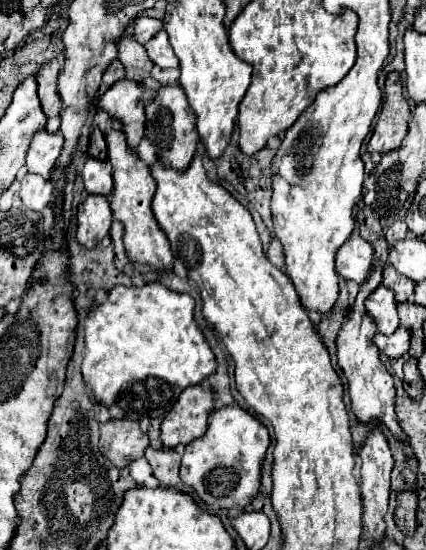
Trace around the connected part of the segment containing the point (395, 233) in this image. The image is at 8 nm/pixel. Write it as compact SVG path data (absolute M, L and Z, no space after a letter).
M400 220L400 222L394 222L394 224L388 228L388 232L386 232L386 240L388 240L388 244L392 246L392 244L404 240L406 234L408 234L408 226L406 226L406 222Z

